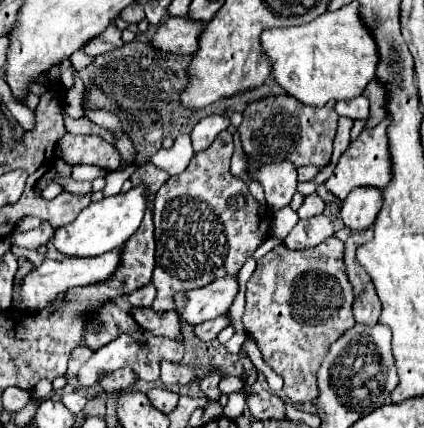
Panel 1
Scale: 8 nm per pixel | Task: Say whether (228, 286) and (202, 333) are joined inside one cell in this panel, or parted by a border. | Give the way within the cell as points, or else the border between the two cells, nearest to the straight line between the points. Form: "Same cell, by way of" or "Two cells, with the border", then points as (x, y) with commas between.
Two cells, with the border (195, 326), (199, 325), (199, 323), (203, 323), (203, 321), (216, 319), (217, 317), (219, 317), (219, 315), (226, 314)

